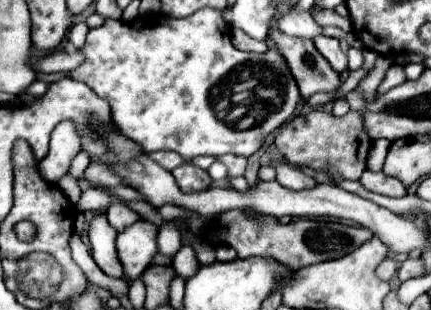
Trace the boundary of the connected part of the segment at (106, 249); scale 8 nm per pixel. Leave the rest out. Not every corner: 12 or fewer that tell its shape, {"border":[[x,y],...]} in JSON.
{"border":[[95,216],[89,240],[97,266],[111,278],[131,282],[117,256],[115,228]]}

